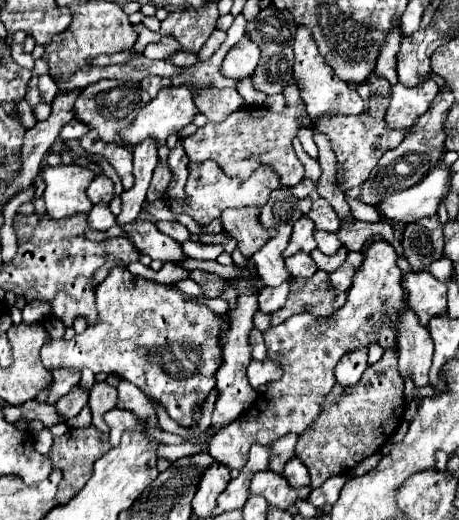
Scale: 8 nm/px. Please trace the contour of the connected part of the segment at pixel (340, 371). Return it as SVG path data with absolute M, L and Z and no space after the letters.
M355 349L341 357L341 361L335 367L335 377L339 385L351 387L359 381L359 377L367 369L367 351L369 349Z

